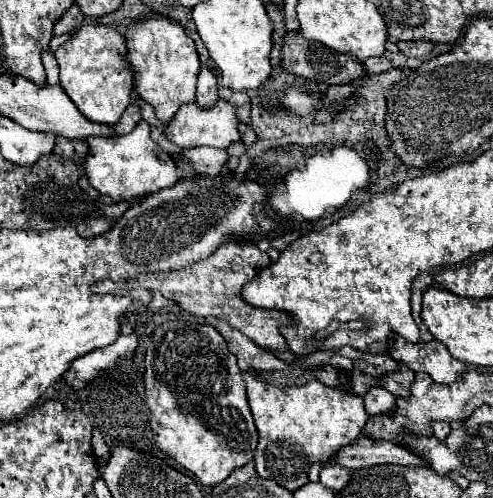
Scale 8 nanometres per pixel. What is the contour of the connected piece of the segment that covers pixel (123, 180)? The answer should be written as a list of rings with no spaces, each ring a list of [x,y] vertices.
[[[141,120],[133,128],[133,132],[129,132],[125,136],[109,136],[109,138],[91,136],[91,138],[87,138],[89,152],[83,158],[83,168],[87,172],[89,184],[97,192],[111,196],[115,202],[121,202],[121,200],[129,202],[133,198],[141,198],[155,190],[175,184],[175,180],[179,180],[177,166],[173,164],[171,156],[167,152],[163,152],[157,142],[151,140],[149,134],[151,134],[151,126],[145,120]]]

